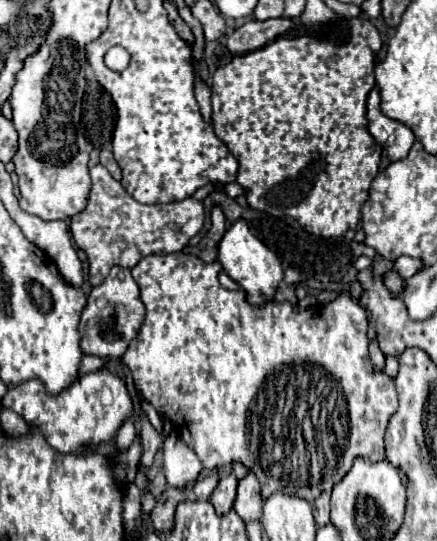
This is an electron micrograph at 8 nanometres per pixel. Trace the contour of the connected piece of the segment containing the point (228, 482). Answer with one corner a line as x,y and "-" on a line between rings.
234,474
226,476
220,480
220,484
216,486
216,490
210,496
210,502
214,504
218,514
226,514
236,498
236,486
238,486
238,478

